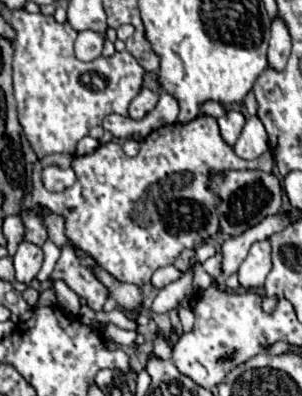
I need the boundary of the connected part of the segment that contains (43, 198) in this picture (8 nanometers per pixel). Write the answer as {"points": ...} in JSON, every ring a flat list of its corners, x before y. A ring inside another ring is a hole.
{"points":[[197,116,195,120,187,124,169,124,161,126,159,130,151,132,143,142,141,150,135,158,129,158,119,142,109,142,101,144,95,152,85,154,85,156,69,156,69,154,49,154,41,160,37,160,33,168,33,188,29,194,23,196,21,200,21,220,25,226,23,240,31,242,35,246,41,246,47,240,47,230,45,230,45,216,39,212,39,208,45,208,57,216,65,218,65,236,67,242,61,248,61,258,57,260,57,266,51,274,51,282,63,280,79,298,87,300,87,306,95,312,103,310,103,304,109,296,107,286,95,276,93,268,83,266,77,250,85,252,91,256,105,272,109,272,113,278,119,282,131,282,135,286,145,286,151,280,151,274,167,264,173,264,173,260,179,256,181,250,185,248,197,248,201,246,207,238,219,232,219,216,217,216,217,198,209,190,209,174,217,170,273,170,273,156,271,152,261,154,255,160,243,160,235,154,235,150,221,138,217,120,211,116],[47,164,61,164,69,166,77,174,77,182,63,190,63,192,47,192,45,186,41,184,41,170]]}

